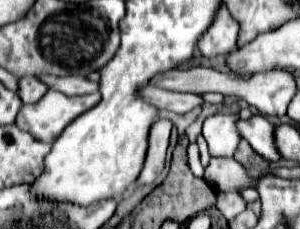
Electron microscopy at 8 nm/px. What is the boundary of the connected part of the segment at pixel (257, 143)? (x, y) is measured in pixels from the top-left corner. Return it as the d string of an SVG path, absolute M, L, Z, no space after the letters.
M254 115L250 121L242 121L240 119L240 135L268 163L278 163L282 159L280 153L278 153L278 147L276 147L274 131L276 131L276 127L266 117Z

